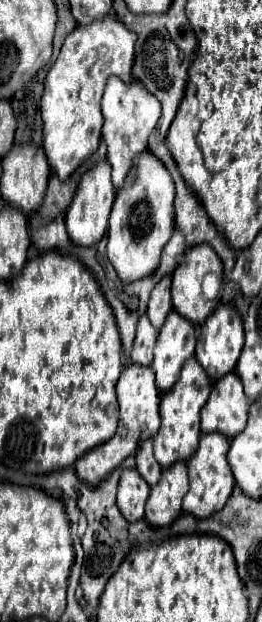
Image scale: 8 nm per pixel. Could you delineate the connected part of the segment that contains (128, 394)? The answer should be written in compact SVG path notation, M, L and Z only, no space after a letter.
M127 365L117 381L117 403L119 403L119 427L113 439L87 451L75 463L77 477L89 487L95 487L101 481L105 481L111 475L111 471L123 463L125 457L135 455L141 441L147 441L157 433L161 417L159 417L159 389L155 385L153 369L141 365Z

